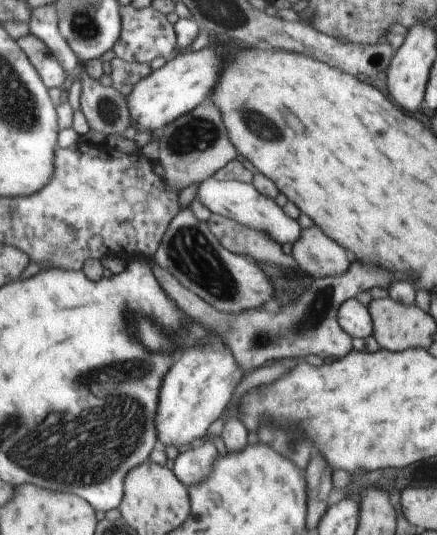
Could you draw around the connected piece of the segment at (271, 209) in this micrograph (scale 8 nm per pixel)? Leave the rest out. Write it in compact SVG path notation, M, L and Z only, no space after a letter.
M207 178L199 184L195 198L201 202L212 214L225 215L238 224L247 226L251 230L262 232L271 242L295 243L301 239L301 227L297 221L284 213L283 208L277 205L274 199L266 198L252 183L237 180L217 181Z

